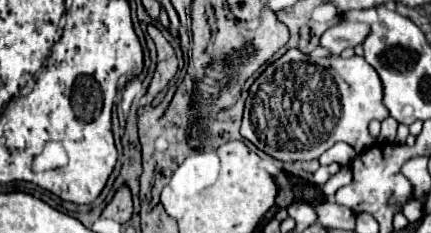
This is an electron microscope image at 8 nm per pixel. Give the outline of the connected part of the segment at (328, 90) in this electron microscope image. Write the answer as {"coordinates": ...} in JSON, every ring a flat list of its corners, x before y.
{"coordinates":[[288,49,250,87,242,137,278,161,318,159,338,141,350,143,362,153,376,145,376,139,368,131,370,121,388,117,382,95,382,81,364,57,314,59,300,49]]}

